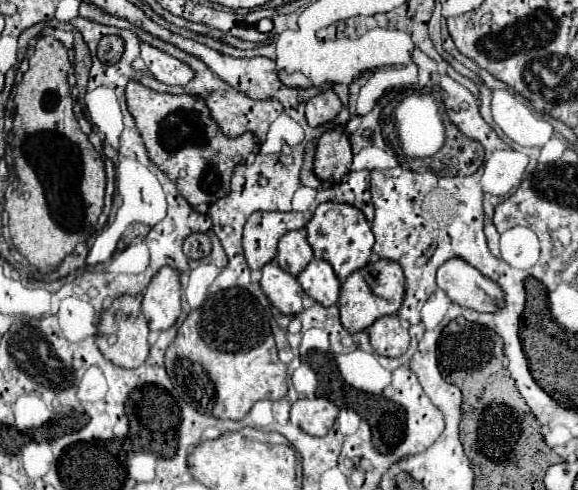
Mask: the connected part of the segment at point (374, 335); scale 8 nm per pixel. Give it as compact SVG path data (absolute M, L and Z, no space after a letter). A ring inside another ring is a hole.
M396 314L378 318L370 328L370 344L380 356L402 356L408 350L410 336L408 328Z

